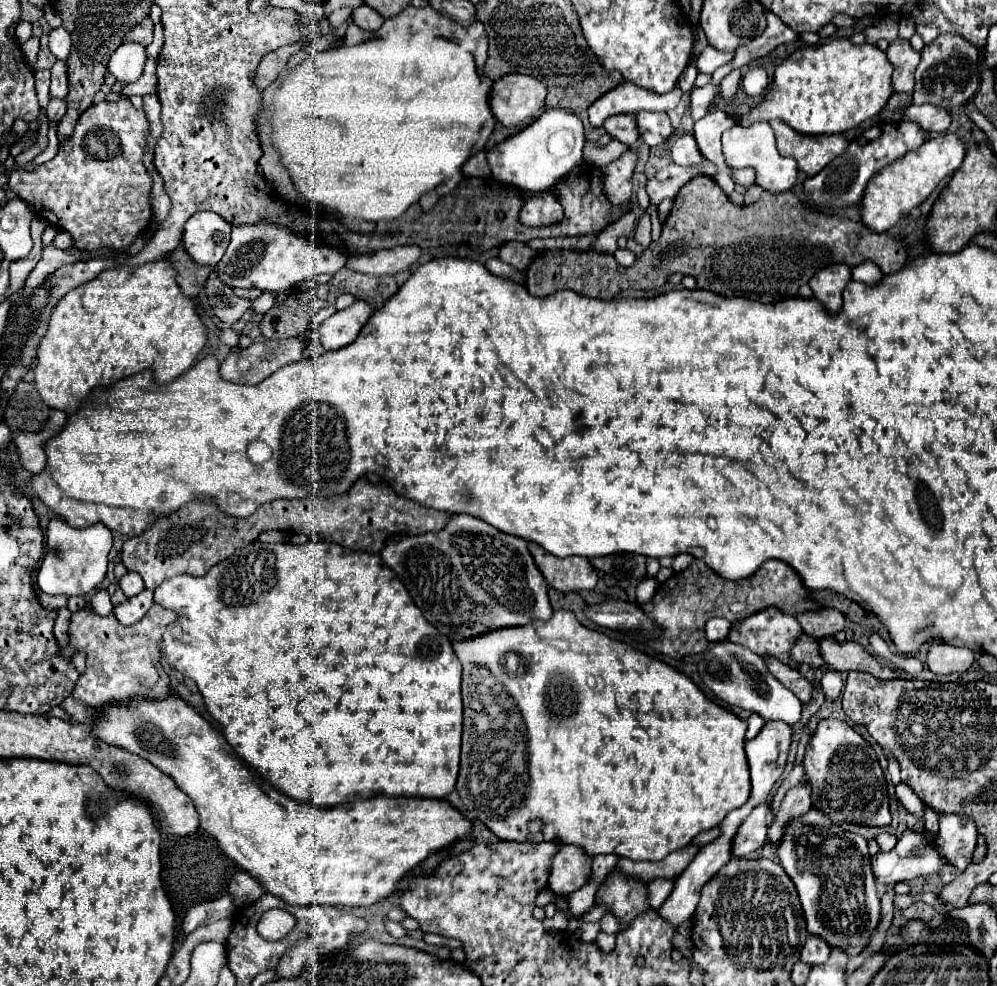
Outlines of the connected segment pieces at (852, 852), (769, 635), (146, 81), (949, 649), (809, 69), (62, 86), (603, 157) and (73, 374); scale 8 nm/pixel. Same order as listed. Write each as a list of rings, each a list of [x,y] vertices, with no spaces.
[[[811,809],[807,815],[803,815],[803,819],[795,819],[795,823],[789,823],[787,835],[783,837],[777,853],[783,869],[787,871],[787,875],[791,875],[799,891],[807,919],[807,931],[823,935],[823,939],[827,939],[831,947],[843,947],[851,957],[861,953],[863,947],[869,943],[869,935],[873,933],[881,911],[875,891],[875,875],[871,871],[871,855],[867,851],[867,839],[849,831],[841,833],[841,827],[831,823],[831,819],[821,815],[817,809]]]
[[[769,607],[733,627],[729,639],[737,645],[751,649],[761,657],[775,655],[783,663],[799,667],[789,659],[789,649],[801,633],[803,629],[793,613]]]
[[[147,57],[147,65],[145,65],[145,75],[123,87],[123,95],[131,97],[131,95],[155,95],[157,93],[157,75],[155,75],[155,67],[157,67],[157,57],[149,59]]]
[[[935,641],[927,653],[927,667],[937,675],[967,671],[973,661],[975,659],[971,649],[953,647],[945,641]]]
[[[831,39],[823,45],[807,45],[803,49],[797,49],[793,55],[783,59],[781,65],[777,65],[771,89],[763,97],[763,101],[749,113],[743,115],[739,125],[751,127],[757,121],[771,121],[781,119],[789,127],[793,127],[799,133],[805,135],[821,135],[821,133],[843,133],[849,131],[863,121],[875,117],[891,97],[891,65],[887,63],[885,53],[877,45],[855,45],[849,39]]]
[[[57,61],[51,67],[51,97],[65,97],[69,91],[69,77],[67,77],[67,61]]]
[[[587,141],[587,147],[585,147],[585,159],[589,159],[591,163],[595,165],[607,165],[611,161],[615,161],[619,155],[623,155],[623,151],[627,151],[629,147],[627,145],[621,145],[619,141],[611,141],[609,145],[605,147],[599,147],[597,143],[589,143]]]
[[[159,259],[159,261],[143,263],[143,265],[137,265],[137,267],[135,267],[135,265],[119,265],[119,267],[115,265],[113,269],[101,271],[95,279],[91,279],[91,281],[87,281],[87,283],[75,287],[75,289],[71,289],[71,291],[57,303],[57,307],[53,309],[51,319],[49,319],[49,329],[47,329],[45,337],[41,339],[41,343],[39,343],[39,347],[37,347],[35,387],[37,387],[39,395],[41,395],[41,399],[43,399],[51,409],[61,409],[61,411],[65,411],[65,413],[73,413],[73,411],[79,407],[79,403],[89,395],[89,391],[91,391],[93,387],[97,387],[97,385],[113,385],[115,381],[119,381],[119,379],[123,379],[123,377],[131,377],[131,375],[141,373],[141,371],[145,371],[145,369],[153,369],[153,371],[155,371],[155,379],[157,379],[159,383],[171,381],[173,377],[181,375],[183,371],[187,371],[187,369],[195,363],[197,353],[203,349],[203,345],[205,345],[205,341],[207,341],[207,333],[209,333],[209,331],[207,331],[205,323],[201,321],[201,317],[199,317],[197,311],[195,311],[195,303],[193,303],[189,297],[185,297],[185,295],[181,293],[181,287],[177,285],[177,269],[173,267],[171,261]]]

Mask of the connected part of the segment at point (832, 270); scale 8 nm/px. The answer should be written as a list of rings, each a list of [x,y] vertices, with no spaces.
[[[835,263],[815,273],[809,285],[813,289],[815,299],[819,299],[829,311],[835,313],[843,303],[841,293],[849,281],[851,281],[851,267],[847,267],[845,263]]]

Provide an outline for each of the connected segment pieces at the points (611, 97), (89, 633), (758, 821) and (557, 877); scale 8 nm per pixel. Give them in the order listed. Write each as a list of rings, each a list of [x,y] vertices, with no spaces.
[[[623,81],[609,93],[601,95],[591,107],[589,107],[589,121],[593,127],[601,127],[603,121],[611,115],[619,113],[635,113],[635,111],[671,111],[681,101],[681,89],[673,87],[673,91],[667,91],[663,95],[637,87],[633,81]]]
[[[153,605],[143,615],[143,619],[133,625],[121,625],[113,613],[107,617],[99,617],[89,609],[73,613],[69,625],[69,645],[73,645],[75,651],[83,651],[87,655],[87,669],[79,677],[71,697],[95,711],[101,711],[105,705],[109,707],[113,703],[125,703],[127,699],[159,701],[167,697],[169,677],[159,663],[161,653],[157,643],[173,619],[173,611],[157,605]]]
[[[759,805],[735,835],[735,857],[745,857],[765,845],[767,837],[767,811],[769,805]]]
[[[563,845],[563,851],[555,855],[555,863],[551,865],[549,889],[557,895],[569,895],[587,883],[591,875],[593,857],[587,855],[577,845]]]

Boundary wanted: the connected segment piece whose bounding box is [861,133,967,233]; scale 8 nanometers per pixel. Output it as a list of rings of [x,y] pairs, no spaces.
[[[943,133],[939,137],[927,139],[917,151],[909,151],[899,163],[893,163],[891,167],[885,167],[867,187],[867,193],[861,201],[861,213],[863,223],[871,231],[887,231],[893,227],[899,219],[903,219],[911,209],[919,207],[931,191],[939,185],[939,181],[947,175],[951,175],[955,169],[961,167],[965,159],[967,147],[961,141],[957,133]]]

